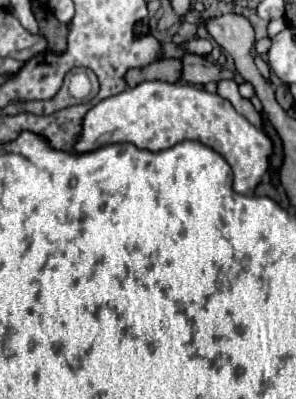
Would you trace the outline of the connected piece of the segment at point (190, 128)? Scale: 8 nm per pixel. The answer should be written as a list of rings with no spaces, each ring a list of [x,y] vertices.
[[[142,82],[136,88],[128,88],[116,96],[100,100],[86,112],[80,138],[76,140],[72,152],[84,154],[106,144],[124,142],[130,142],[140,150],[160,152],[182,140],[198,140],[222,154],[234,172],[232,188],[240,194],[252,192],[262,174],[268,170],[268,158],[272,154],[270,138],[238,114],[228,100],[184,82]]]

